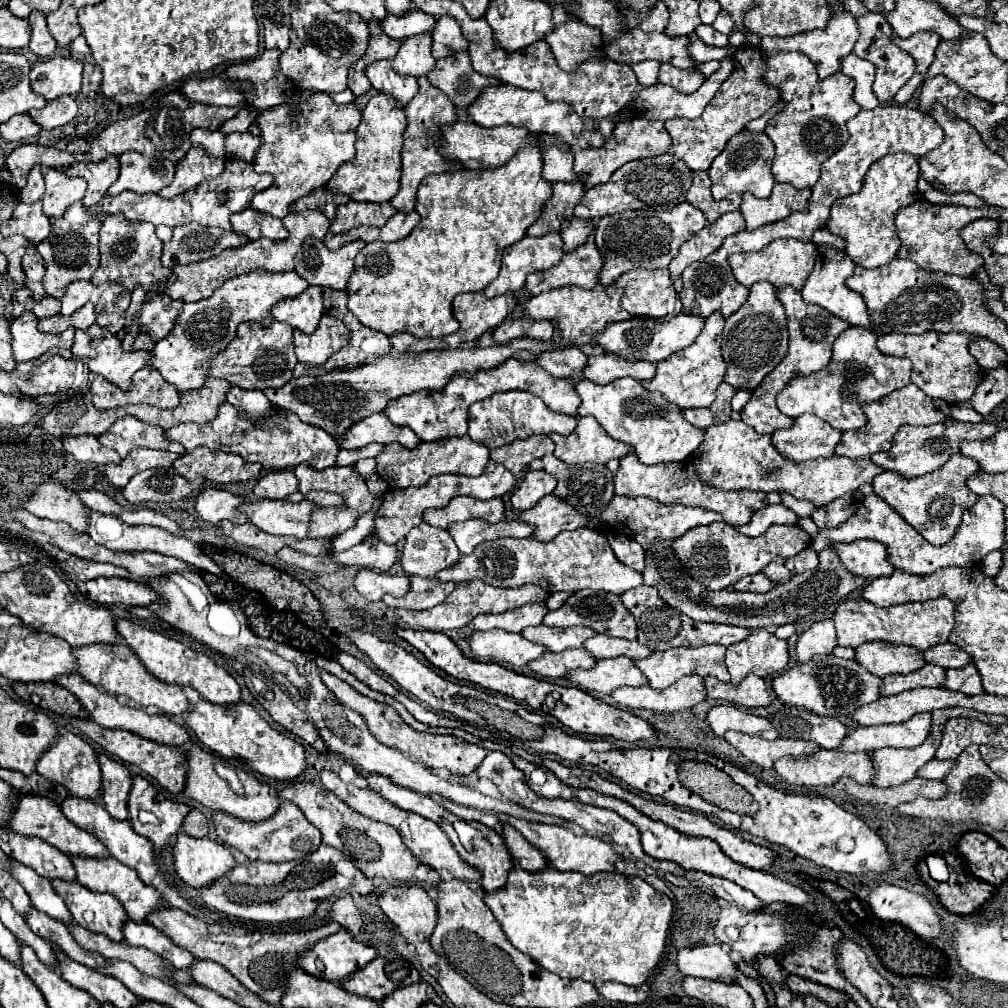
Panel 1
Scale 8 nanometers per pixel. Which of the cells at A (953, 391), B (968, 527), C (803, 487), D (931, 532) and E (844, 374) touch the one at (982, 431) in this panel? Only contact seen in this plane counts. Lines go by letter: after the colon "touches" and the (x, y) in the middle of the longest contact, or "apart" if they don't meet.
A: apart
B: apart
C: touches (876, 464)
D: touches (921, 474)
E: apart

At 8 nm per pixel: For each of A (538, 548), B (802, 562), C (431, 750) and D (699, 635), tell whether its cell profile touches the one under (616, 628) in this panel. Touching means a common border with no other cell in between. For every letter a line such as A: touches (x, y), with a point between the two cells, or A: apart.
A: touches (597, 590)
B: apart
C: apart
D: touches (632, 615)

